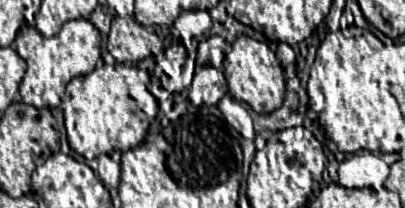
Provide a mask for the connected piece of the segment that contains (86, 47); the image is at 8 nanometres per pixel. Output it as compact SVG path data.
M70 20L62 26L58 36L44 38L36 28L24 26L16 40L16 52L26 60L28 70L20 84L21 101L36 108L56 108L62 102L64 88L74 76L82 76L94 70L100 58L100 32L90 20Z

